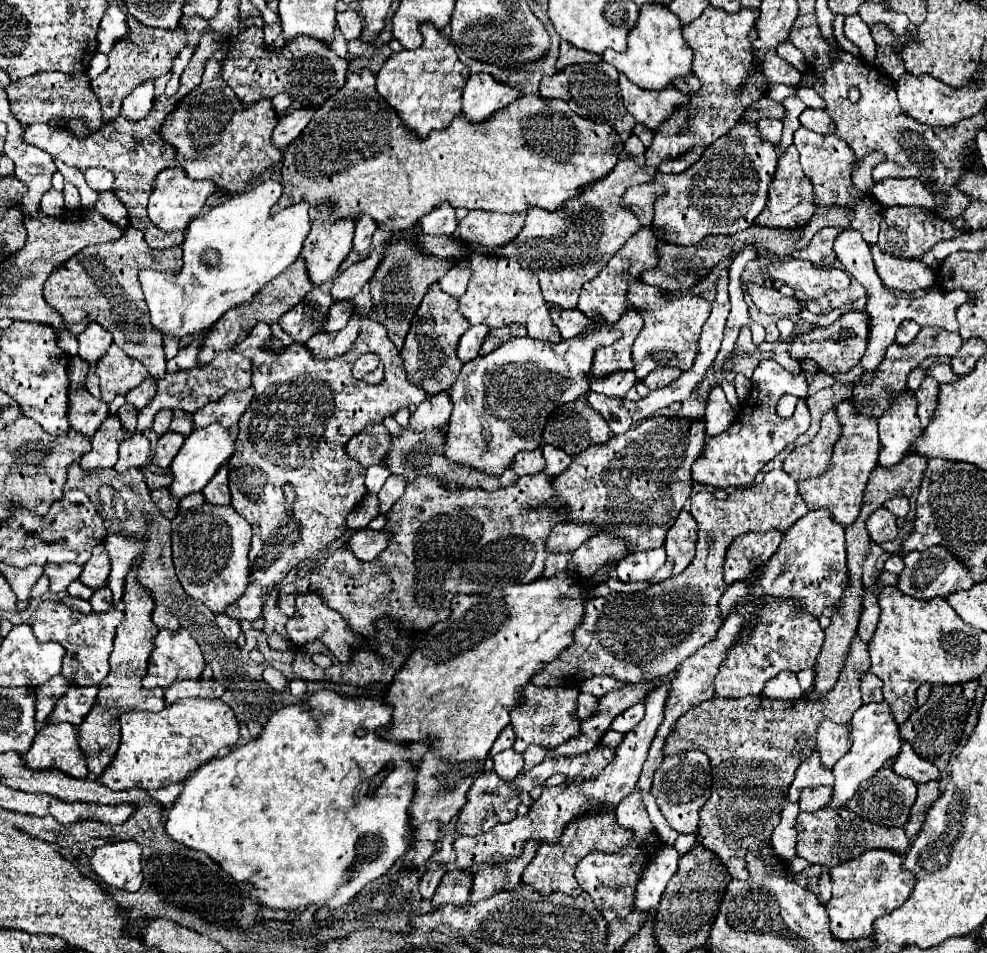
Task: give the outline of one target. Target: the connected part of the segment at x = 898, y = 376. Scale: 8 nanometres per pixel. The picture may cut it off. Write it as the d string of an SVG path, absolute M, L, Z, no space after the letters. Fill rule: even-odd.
M924 327L916 336L910 345L902 347L901 345L892 344L888 347L884 361L878 365L878 369L870 375L862 373L852 387L852 400L855 411L858 415L866 415L866 417L882 417L890 406L891 400L896 393L907 391L908 373L920 365L920 361L924 361L929 357L948 356L954 357L958 353L958 349L962 347L962 337L958 333L948 333L944 329L934 329L934 327Z

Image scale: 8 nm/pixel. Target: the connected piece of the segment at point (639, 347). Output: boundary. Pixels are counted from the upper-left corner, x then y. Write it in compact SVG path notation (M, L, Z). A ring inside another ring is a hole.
M642 281L634 283L630 287L630 301L636 307L646 307L646 311L640 311L644 319L644 329L640 331L638 339L634 341L634 373L636 379L642 381L650 371L658 367L678 367L682 371L688 371L694 363L698 339L702 325L710 317L710 303L704 297L672 297L670 293L646 285Z

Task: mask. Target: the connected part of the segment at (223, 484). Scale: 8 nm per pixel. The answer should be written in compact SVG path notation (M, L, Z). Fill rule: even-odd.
M222 467L218 475L202 489L202 495L206 503L212 505L228 505L230 503L230 491L228 491L228 467Z

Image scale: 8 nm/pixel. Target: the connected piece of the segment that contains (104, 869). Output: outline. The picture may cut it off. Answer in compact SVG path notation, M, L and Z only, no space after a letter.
M134 841L108 843L94 849L92 871L104 883L124 891L138 891L142 885L142 848Z

